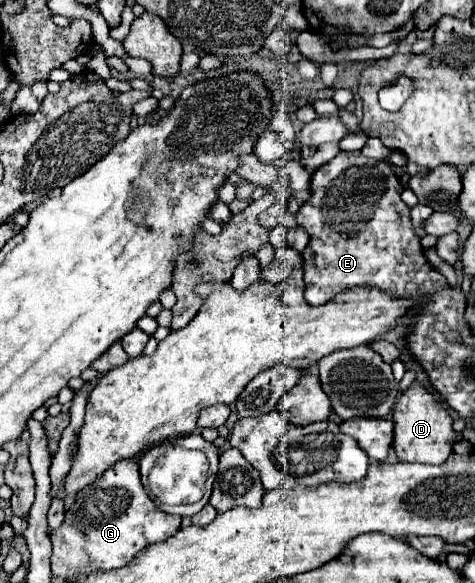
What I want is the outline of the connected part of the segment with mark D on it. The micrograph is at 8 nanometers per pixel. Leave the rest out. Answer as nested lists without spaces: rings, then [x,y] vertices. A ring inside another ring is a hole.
[[[414,382],[396,402],[394,408],[394,452],[400,462],[420,462],[440,466],[452,454],[452,444],[456,442],[456,432],[452,430],[452,418],[434,396]]]

